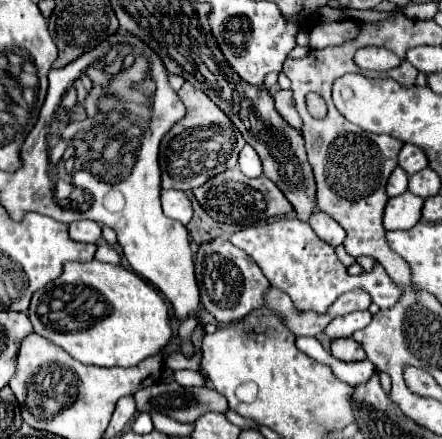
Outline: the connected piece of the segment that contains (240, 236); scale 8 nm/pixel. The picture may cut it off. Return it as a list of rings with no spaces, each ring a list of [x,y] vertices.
[[[279,218],[269,224],[251,226],[235,232],[229,242],[249,254],[257,266],[263,270],[265,278],[271,286],[287,292],[299,312],[317,312],[325,314],[327,308],[343,294],[355,288],[363,288],[371,294],[373,302],[379,308],[391,308],[399,296],[403,294],[397,284],[391,284],[385,268],[375,262],[371,272],[363,272],[361,276],[349,276],[347,268],[335,256],[333,246],[323,242],[309,226],[309,222],[297,218]]]

